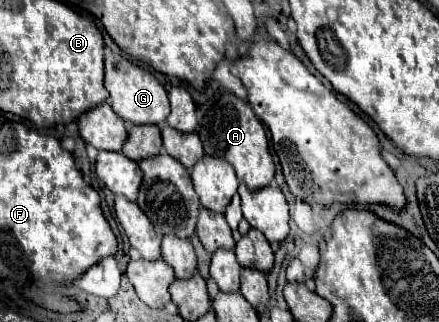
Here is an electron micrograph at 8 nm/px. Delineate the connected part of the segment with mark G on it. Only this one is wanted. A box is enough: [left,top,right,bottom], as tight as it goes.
[104,52,170,124]

